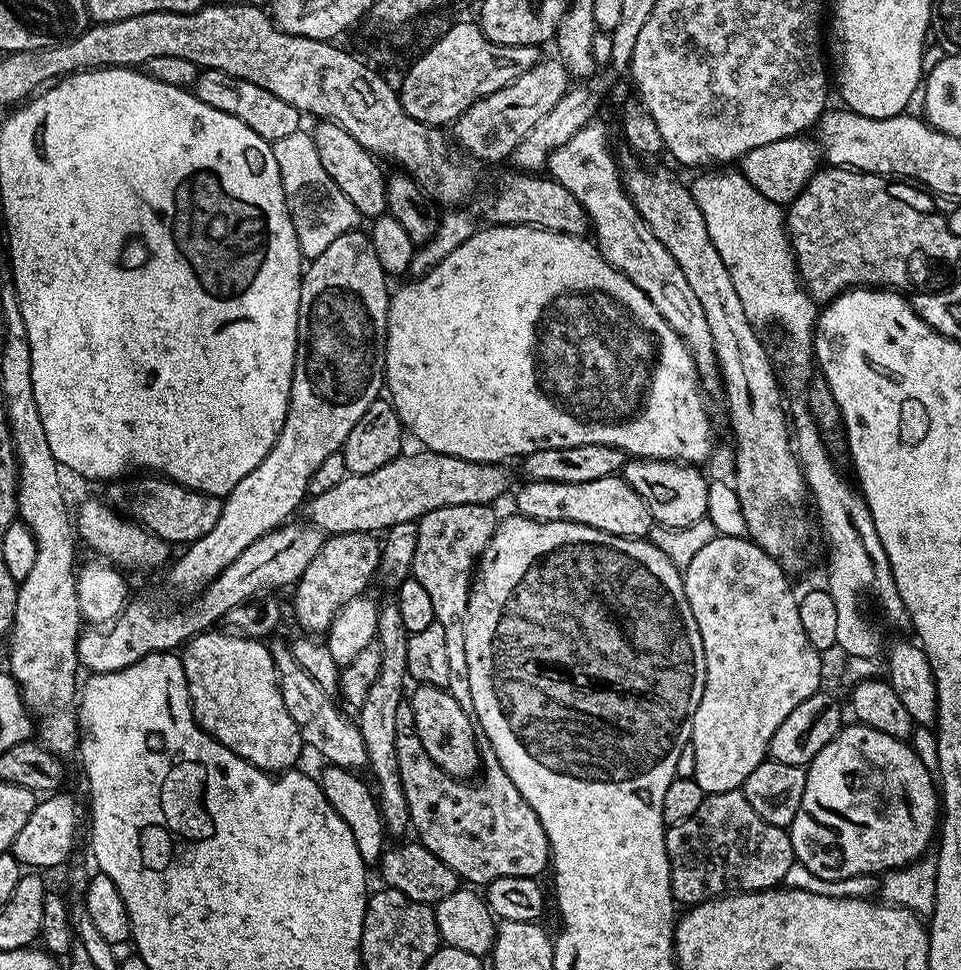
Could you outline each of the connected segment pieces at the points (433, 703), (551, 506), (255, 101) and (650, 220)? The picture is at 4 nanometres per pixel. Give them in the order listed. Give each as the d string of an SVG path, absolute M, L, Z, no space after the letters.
M417 683L415 687L416 689L413 692L411 689L410 692L410 703L418 742L422 742L422 750L430 754L430 758L446 775L467 781L480 768L481 744L477 725L469 709L463 708L447 688L422 683Z
M623 475L597 478L595 482L542 482L528 480L516 496L515 511L531 520L578 522L615 536L647 537L654 523L646 502L625 482Z
M213 68L201 71L197 75L194 85L194 94L206 106L214 106L214 110L222 110L250 126L254 134L258 134L269 142L285 138L288 134L294 134L302 128L302 114L290 102L282 102L270 90L262 90L262 86L254 86L254 82L246 82L242 78L234 78L225 72L219 72Z
M628 154L628 157L622 160L624 191L634 202L638 214L644 219L644 227L654 230L654 238L658 238L658 242L662 242L662 246L666 246L666 250L670 250L670 254L674 254L674 262L678 262L678 266L682 266L682 274L686 274L686 282L690 282L690 290L694 290L698 302L702 302L702 310L706 310L706 322L710 325L710 334L714 338L716 347L718 376L719 379L724 379L724 394L728 398L728 412L733 422L736 423L736 480L734 479L734 487L738 494L738 502L742 502L742 516L746 518L748 527L747 535L762 550L766 550L766 554L770 554L770 558L779 562L785 572L795 574L804 564L804 547L808 544L808 520L804 517L804 499L807 501L810 493L807 484L804 483L804 467L800 465L800 460L796 457L794 436L790 431L790 412L786 407L786 400L784 404L784 392L780 389L780 380L776 377L772 356L768 353L767 346L760 341L759 334L756 333L759 332L757 325L753 324L752 319L746 314L746 310L742 306L742 298L738 298L738 290L734 290L734 278L730 274L730 270L726 270L726 262L722 262L722 254L718 254L718 246L714 246L714 242L710 238L710 230L706 230L706 218L702 218L702 210L698 210L698 202L694 202L691 187L687 183L683 184L674 173L667 172L664 168L647 168L644 164L647 163L641 162L632 154Z

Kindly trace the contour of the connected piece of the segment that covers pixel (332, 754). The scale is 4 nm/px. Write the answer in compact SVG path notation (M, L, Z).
M269 639L267 646L274 658L276 672L280 675L282 702L286 702L286 710L290 718L294 718L294 726L298 726L298 734L302 734L305 745L309 749L313 748L324 759L322 761L329 765L349 770L363 769L368 763L366 746L362 743L362 734L355 719L339 703L336 705L332 701L335 700L333 693L322 690L322 686L318 686L318 682L314 682L314 678L310 678L310 674L306 674L302 666L298 666L291 643L287 639Z

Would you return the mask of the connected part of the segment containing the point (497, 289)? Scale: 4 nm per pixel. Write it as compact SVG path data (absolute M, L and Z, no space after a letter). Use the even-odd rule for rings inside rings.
M492 224L487 227L481 227L470 238L466 238L466 242L462 242L462 246L458 246L458 250L446 254L446 258L442 258L442 262L438 262L438 266L434 266L434 270L430 270L425 276L413 279L408 282L412 284L404 284L397 292L395 289L391 293L388 301L388 345L384 351L384 382L390 403L396 409L398 418L405 429L411 435L413 432L424 443L421 445L427 451L441 452L447 456L457 456L463 460L473 460L483 464L508 462L511 456L523 458L532 452L550 450L554 446L590 446L591 444L602 444L607 448L621 448L629 457L646 460L679 460L696 466L701 463L699 460L706 459L712 452L712 420L708 417L708 408L704 405L704 392L700 389L702 377L696 368L696 360L692 356L692 351L688 349L687 342L673 330L670 322L658 312L658 306L654 306L654 302L650 302L650 298L646 298L646 294L642 294L642 290L638 290L638 286L634 286L634 282L630 282L630 278L626 278L626 274L622 274L614 266L610 266L610 262L606 262L599 247L591 239L588 241L588 238L584 236L572 236L565 231L551 232L545 228L533 228L531 224Z

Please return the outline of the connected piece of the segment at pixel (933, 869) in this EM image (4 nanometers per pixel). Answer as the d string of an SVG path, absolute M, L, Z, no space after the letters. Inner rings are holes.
M925 854L919 860L908 864L905 868L894 868L891 872L879 875L855 875L854 878L824 879L808 870L804 863L793 861L786 872L783 885L792 889L806 890L808 893L822 894L823 897L858 897L871 899L879 896L885 904L893 904L896 908L905 908L921 918L931 917L936 905L936 879L938 878L938 862L935 855Z

